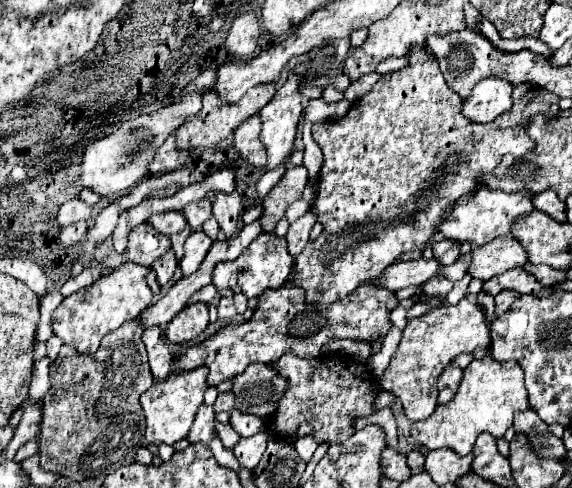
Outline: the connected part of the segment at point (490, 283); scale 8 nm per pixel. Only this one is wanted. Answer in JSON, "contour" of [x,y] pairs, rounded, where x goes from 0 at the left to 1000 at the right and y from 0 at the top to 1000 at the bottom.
{"contour":[[[895,549],[874,566],[864,566],[846,578],[843,598],[867,607],[878,594],[902,594],[909,602],[930,602],[930,607],[958,607],[965,602],[962,586],[948,586],[934,566],[920,561],[913,549]]]}

